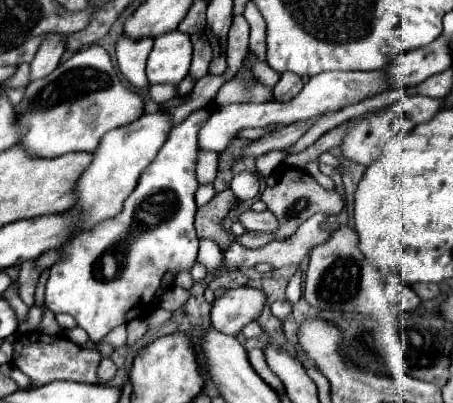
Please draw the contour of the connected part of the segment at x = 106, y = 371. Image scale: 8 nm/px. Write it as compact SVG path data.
M102 358L100 362L100 368L98 368L98 378L102 384L108 384L114 376L116 376L116 364L110 360L110 358Z

